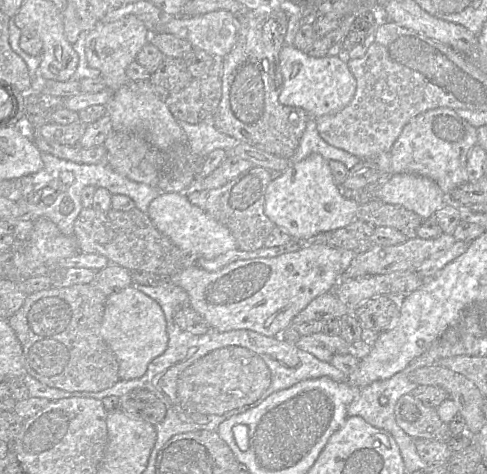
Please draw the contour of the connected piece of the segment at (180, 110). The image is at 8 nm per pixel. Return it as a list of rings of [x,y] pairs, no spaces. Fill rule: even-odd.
[[[214,57],[213,73],[193,78],[185,88],[164,98],[178,122],[196,124],[213,116],[222,96],[222,60]]]

